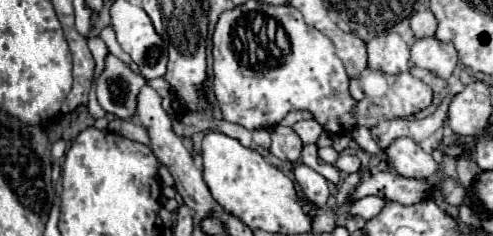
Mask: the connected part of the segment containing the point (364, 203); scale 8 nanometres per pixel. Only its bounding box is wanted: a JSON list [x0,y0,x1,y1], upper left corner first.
[349,196,385,220]

